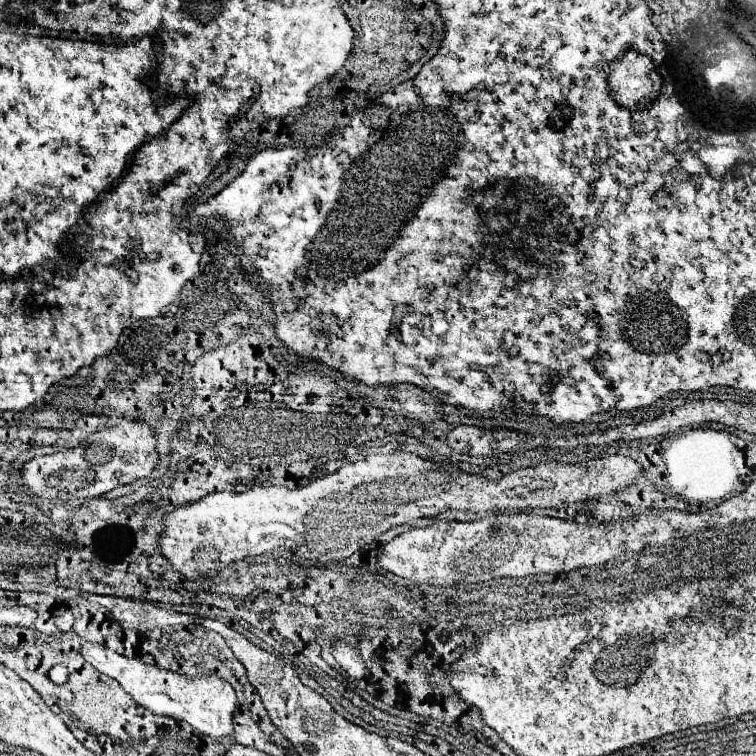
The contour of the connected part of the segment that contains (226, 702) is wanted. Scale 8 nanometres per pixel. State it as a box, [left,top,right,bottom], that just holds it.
[81,642,235,738]

